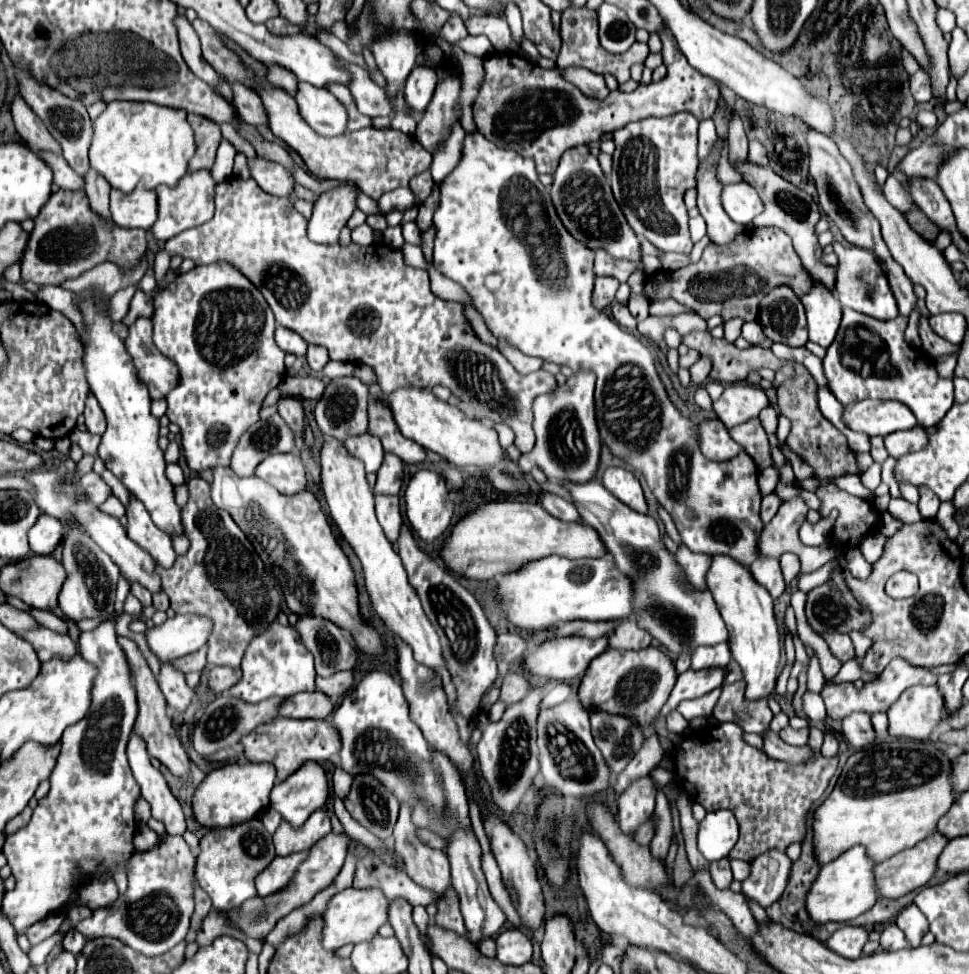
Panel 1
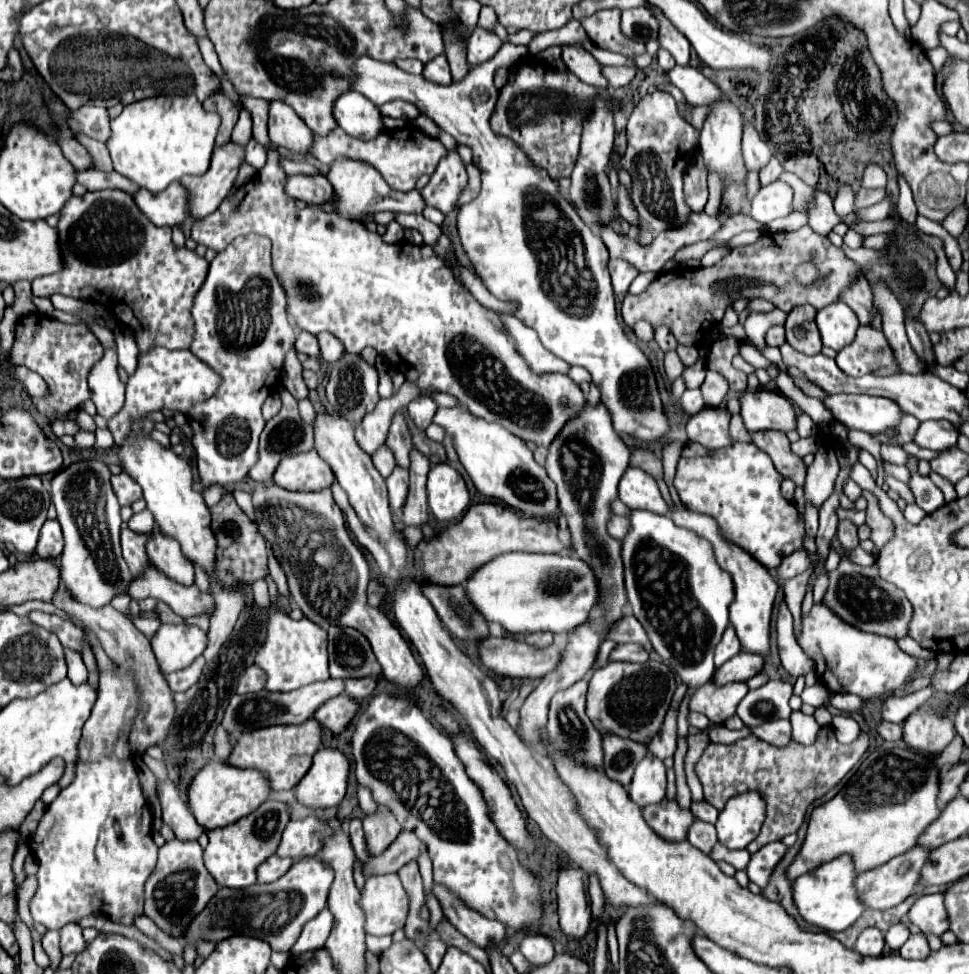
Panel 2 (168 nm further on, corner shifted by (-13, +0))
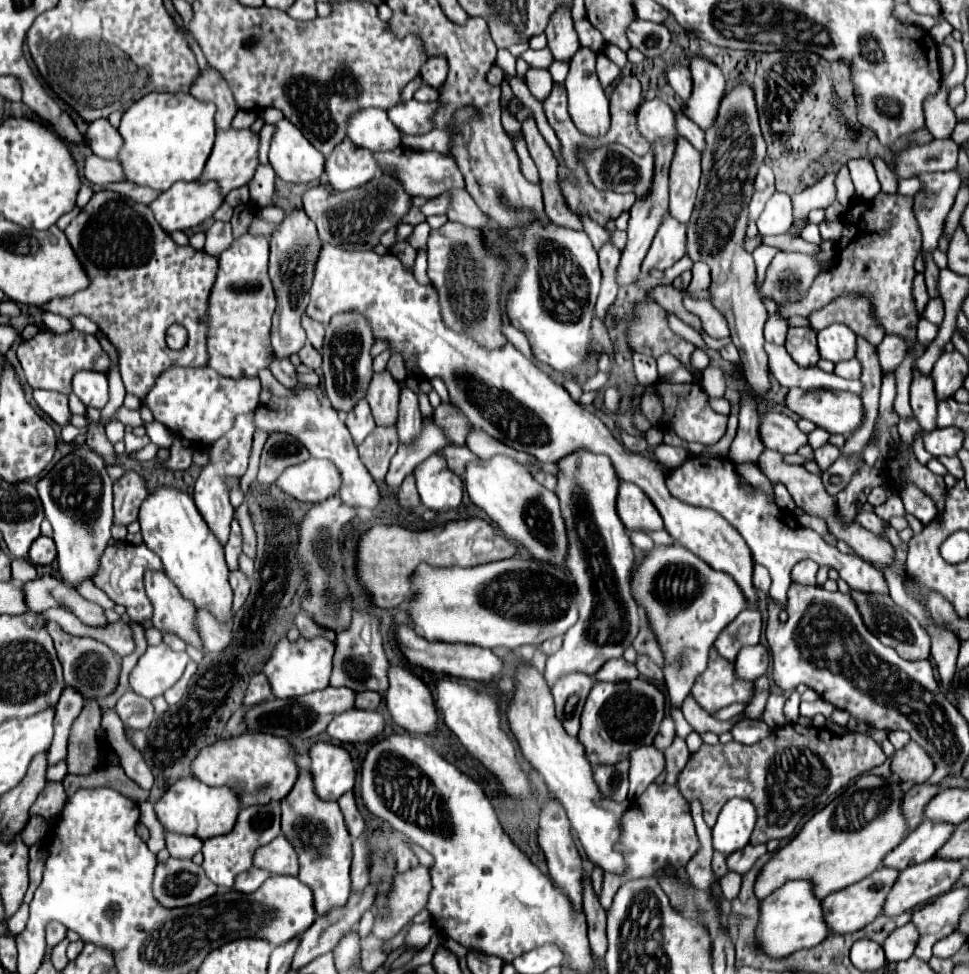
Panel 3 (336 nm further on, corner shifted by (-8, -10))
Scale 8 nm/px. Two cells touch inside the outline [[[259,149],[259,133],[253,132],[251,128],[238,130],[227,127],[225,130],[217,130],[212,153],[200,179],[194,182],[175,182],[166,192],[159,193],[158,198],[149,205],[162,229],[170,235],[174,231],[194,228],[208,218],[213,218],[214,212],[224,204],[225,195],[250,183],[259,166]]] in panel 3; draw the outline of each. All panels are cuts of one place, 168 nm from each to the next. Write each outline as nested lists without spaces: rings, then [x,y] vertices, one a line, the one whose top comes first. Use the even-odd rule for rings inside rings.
[[[227,127],[225,130],[217,130],[212,153],[208,157],[198,182],[203,183],[211,180],[218,182],[222,195],[227,195],[236,188],[248,185],[256,173],[257,166],[259,166],[259,149],[259,133],[253,132],[251,128],[238,130]]]
[[[211,180],[209,182],[175,182],[166,192],[159,193],[158,198],[154,199],[149,205],[154,217],[162,226],[162,229],[170,235],[174,231],[185,231],[188,228],[194,228],[202,224],[216,212],[225,201],[225,195],[222,195],[218,182]]]

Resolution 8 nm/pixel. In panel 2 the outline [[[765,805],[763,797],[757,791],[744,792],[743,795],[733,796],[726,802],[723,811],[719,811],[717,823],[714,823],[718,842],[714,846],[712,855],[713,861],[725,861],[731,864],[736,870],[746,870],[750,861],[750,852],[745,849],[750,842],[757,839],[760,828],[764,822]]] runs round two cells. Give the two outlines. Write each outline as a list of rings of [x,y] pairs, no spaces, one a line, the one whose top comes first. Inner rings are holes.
[[[757,791],[733,796],[726,802],[723,811],[719,811],[717,823],[714,823],[718,842],[731,849],[747,848],[760,833],[764,813],[763,797]]]
[[[717,842],[710,857],[716,862],[728,862],[739,871],[746,870],[750,861],[750,852],[747,849],[731,849],[723,847],[720,842]]]

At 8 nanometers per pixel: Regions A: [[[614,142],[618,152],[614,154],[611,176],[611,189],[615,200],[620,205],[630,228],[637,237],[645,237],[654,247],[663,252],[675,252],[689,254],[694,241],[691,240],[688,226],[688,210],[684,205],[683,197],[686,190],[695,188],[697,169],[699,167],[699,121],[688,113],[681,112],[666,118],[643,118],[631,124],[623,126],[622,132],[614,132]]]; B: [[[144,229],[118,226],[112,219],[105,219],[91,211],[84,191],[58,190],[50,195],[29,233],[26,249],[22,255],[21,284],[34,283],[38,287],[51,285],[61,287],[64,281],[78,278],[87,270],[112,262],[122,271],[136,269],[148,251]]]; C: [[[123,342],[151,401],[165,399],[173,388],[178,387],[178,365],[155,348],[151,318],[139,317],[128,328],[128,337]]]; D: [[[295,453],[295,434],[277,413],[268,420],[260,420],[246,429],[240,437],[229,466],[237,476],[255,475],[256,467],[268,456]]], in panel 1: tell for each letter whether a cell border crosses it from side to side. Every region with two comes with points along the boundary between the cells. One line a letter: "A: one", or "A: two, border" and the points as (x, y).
A: one
B: one
C: one
D: one

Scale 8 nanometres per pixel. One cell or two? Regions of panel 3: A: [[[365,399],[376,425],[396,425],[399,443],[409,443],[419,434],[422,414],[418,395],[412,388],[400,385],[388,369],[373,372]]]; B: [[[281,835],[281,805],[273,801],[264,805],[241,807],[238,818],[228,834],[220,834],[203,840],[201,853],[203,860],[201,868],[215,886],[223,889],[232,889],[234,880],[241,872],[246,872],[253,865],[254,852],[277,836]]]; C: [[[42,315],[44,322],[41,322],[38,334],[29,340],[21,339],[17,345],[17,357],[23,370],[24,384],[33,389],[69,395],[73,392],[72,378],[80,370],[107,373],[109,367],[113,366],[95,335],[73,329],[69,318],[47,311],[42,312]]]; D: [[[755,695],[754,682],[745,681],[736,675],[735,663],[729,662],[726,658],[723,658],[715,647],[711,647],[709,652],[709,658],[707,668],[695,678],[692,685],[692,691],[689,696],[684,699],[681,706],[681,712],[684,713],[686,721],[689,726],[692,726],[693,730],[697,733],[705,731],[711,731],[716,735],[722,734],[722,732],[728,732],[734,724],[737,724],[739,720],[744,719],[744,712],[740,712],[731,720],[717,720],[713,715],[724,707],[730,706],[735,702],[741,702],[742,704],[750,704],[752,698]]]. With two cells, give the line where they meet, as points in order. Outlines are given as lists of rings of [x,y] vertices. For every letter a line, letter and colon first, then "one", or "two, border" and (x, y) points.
A: two, border (401, 385), (395, 419), (396, 424)
B: one
C: two, border (41, 325), (54, 332), (65, 332), (72, 329)
D: two, border (691, 692), (692, 696), (712, 715)

